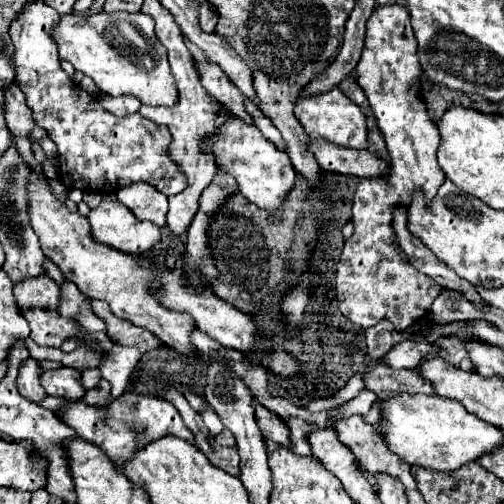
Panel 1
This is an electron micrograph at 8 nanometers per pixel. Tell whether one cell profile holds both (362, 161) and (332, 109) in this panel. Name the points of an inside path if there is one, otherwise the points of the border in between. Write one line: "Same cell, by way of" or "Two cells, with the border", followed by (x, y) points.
Two cells, with the border (310, 139), (325, 139), (326, 141), (332, 142), (333, 144), (338, 144), (340, 147), (345, 148), (356, 148), (359, 150), (367, 149)

